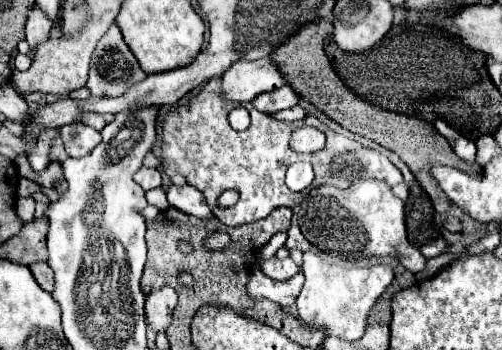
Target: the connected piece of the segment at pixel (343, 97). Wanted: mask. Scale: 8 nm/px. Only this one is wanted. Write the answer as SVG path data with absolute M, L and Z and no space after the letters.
M319 19L319 23L307 23L307 27L301 27L295 35L291 35L289 43L283 43L283 47L277 47L269 57L279 67L279 71L283 71L283 75L287 75L287 85L291 85L291 89L297 91L299 97L303 97L305 101L315 105L319 111L323 111L329 119L333 119L341 127L345 127L361 137L367 137L367 139L379 143L381 147L397 153L401 157L401 161L405 161L409 165L415 179L421 183L421 187L431 197L435 211L437 213L449 211L451 201L447 201L447 195L443 195L439 183L435 183L435 179L431 179L431 173L427 171L427 167L431 163L439 163L439 165L449 165L459 171L465 171L467 175L479 175L481 165L477 165L477 163L469 165L469 163L461 161L455 155L455 151L451 149L451 145L447 143L447 139L443 135L439 135L439 131L433 127L433 123L427 123L425 119L415 119L415 117L385 111L385 109L375 107L375 105L359 99L357 95L353 95L343 85L343 81L337 77L337 73L333 71L329 59L323 51L323 39L331 31L333 31L333 25L329 19Z

